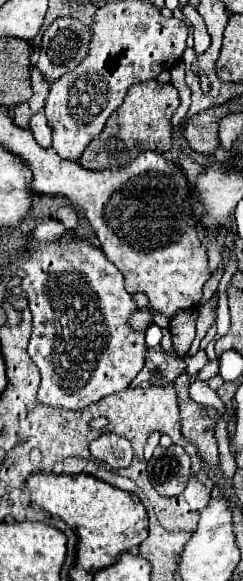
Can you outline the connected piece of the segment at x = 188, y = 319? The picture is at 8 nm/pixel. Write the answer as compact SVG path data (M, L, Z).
M177 311L171 317L171 325L169 331L173 335L173 345L177 355L185 355L195 339L195 319L197 319L197 311Z

